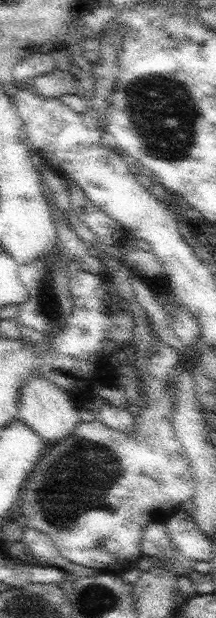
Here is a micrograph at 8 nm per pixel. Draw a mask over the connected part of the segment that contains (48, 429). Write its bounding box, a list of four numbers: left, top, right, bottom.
[16,375,81,442]

